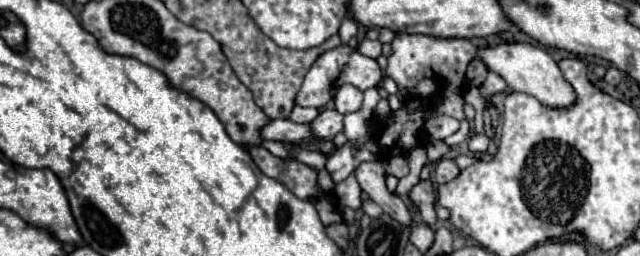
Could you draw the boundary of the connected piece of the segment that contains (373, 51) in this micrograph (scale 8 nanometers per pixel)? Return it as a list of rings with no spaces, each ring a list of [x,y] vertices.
[[[363,39],[357,49],[359,49],[359,53],[363,53],[363,55],[367,55],[367,57],[373,57],[373,59],[377,59],[377,57],[381,55],[381,43],[379,43],[379,41]]]

